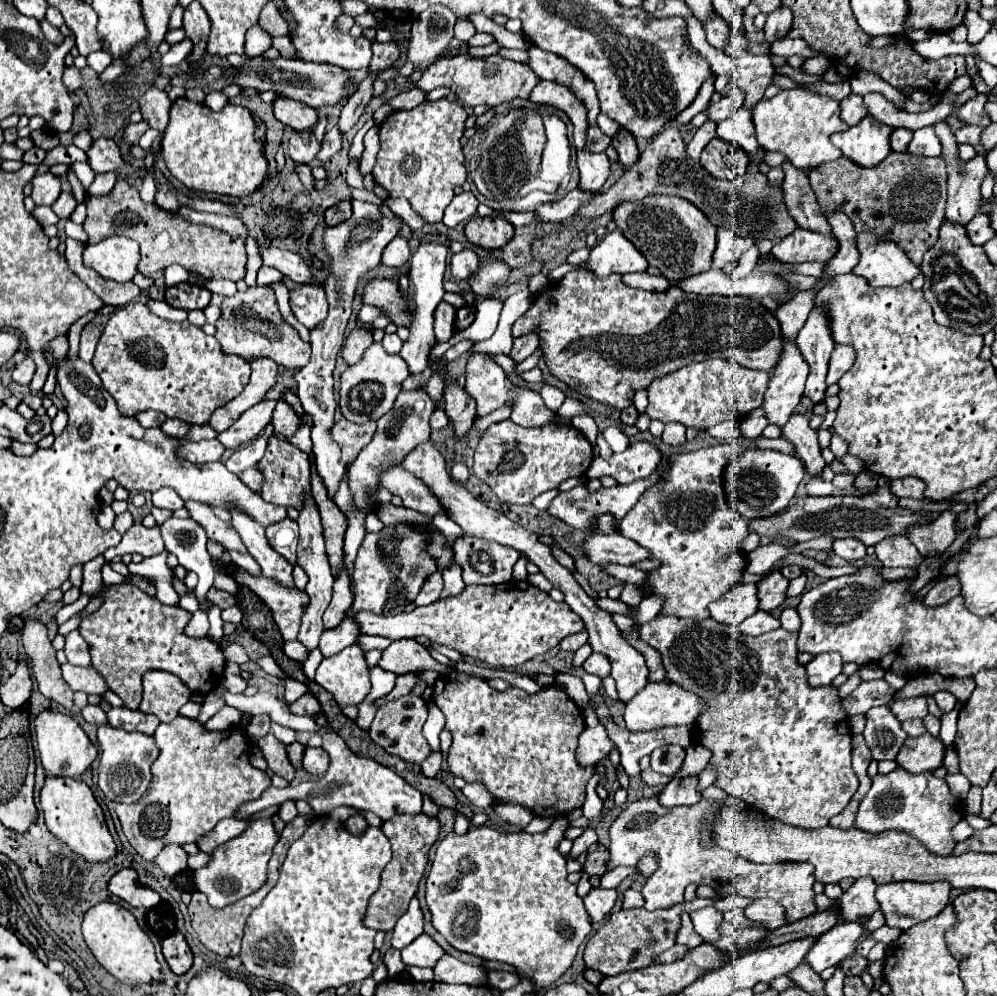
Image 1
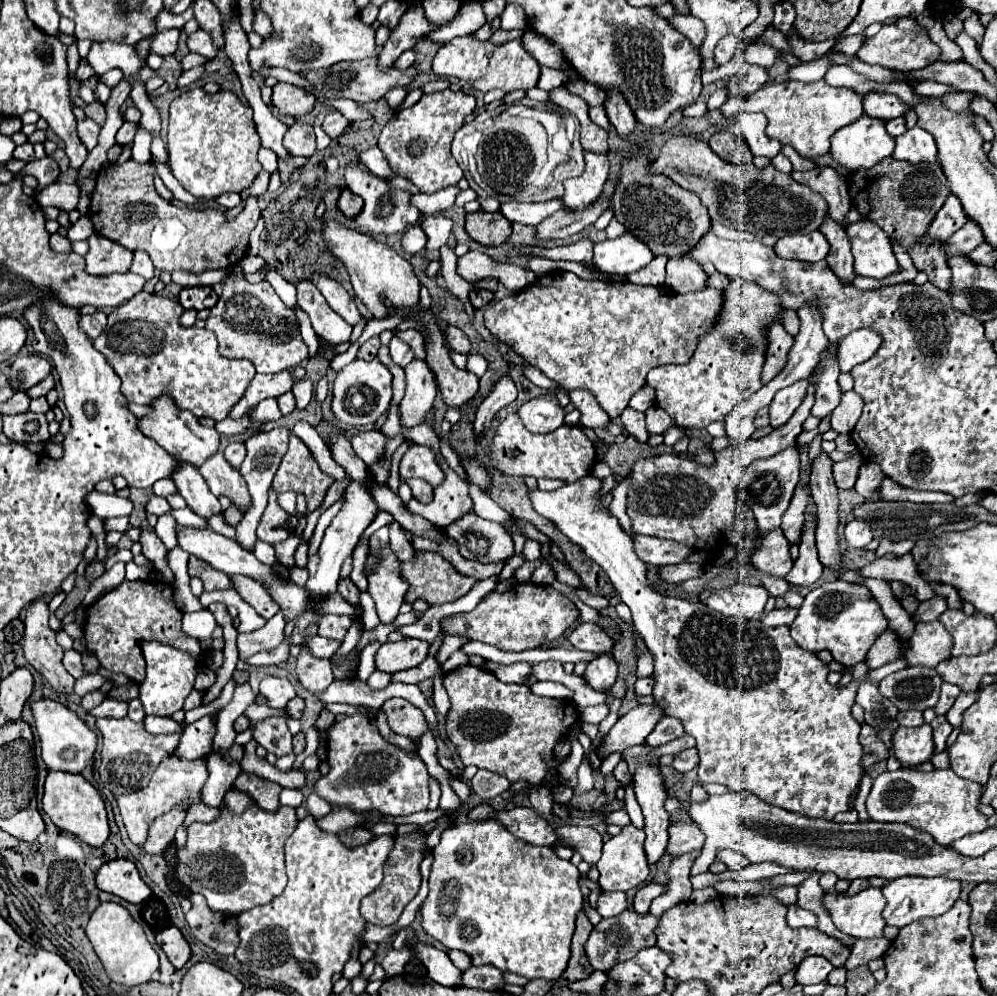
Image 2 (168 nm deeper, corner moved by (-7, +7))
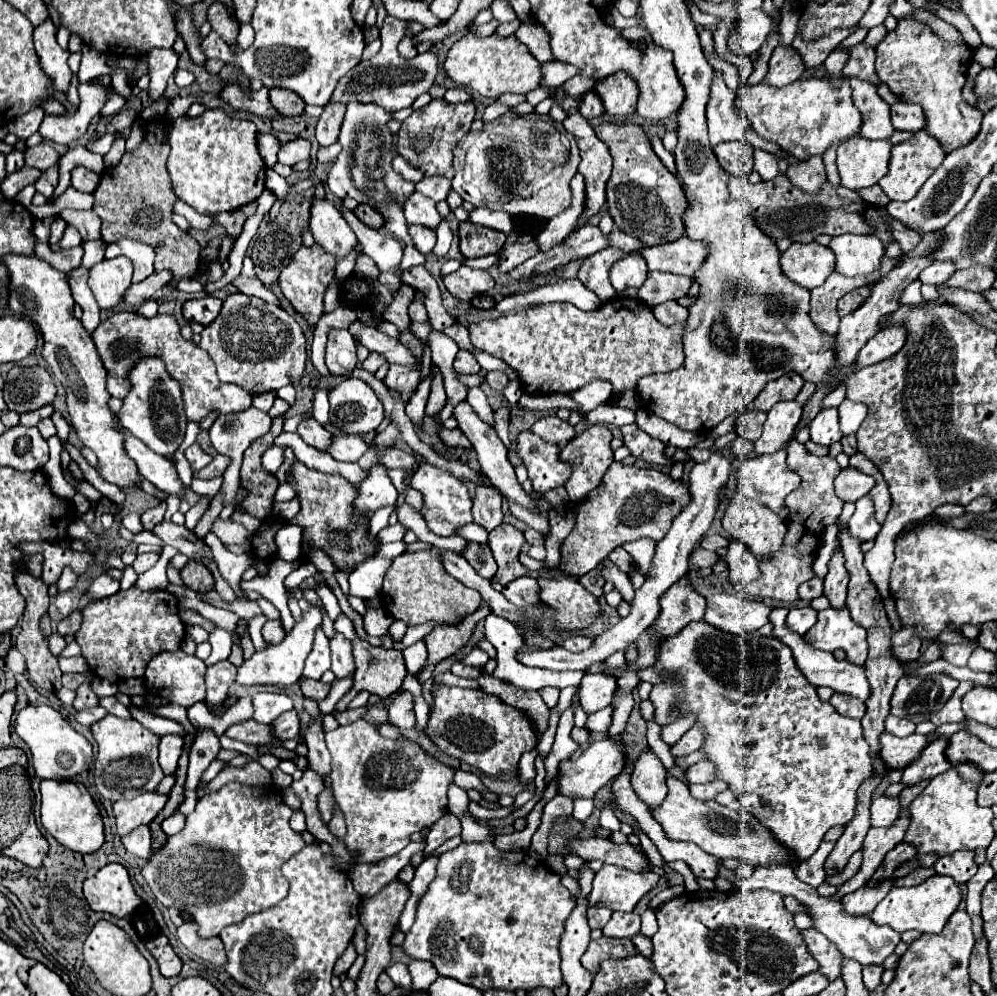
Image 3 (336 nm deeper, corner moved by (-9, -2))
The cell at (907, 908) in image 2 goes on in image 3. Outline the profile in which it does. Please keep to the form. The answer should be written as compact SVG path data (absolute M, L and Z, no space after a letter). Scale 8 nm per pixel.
M932 875L924 883L916 887L892 887L890 893L876 905L870 919L876 925L890 925L892 929L904 933L908 929L918 929L922 933L940 933L950 919L950 915L958 909L958 903L962 901L960 889L952 877Z

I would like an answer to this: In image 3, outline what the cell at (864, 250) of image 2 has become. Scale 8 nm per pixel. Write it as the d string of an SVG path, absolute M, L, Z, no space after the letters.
M842 235L832 237L828 245L836 255L836 271L840 275L858 275L872 273L880 267L884 247L876 235Z

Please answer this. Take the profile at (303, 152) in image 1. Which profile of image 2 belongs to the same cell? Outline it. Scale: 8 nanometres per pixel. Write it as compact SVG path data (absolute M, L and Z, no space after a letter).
M294 124L284 136L284 146L294 156L312 156L316 152L316 136L310 124Z

